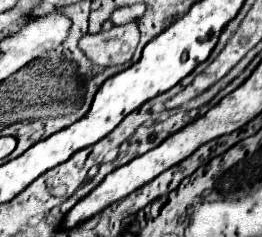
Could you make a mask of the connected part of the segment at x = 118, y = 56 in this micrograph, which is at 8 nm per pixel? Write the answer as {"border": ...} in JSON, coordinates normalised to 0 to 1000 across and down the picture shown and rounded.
{"border":[[[481,97],[427,114],[420,131],[382,131],[366,148],[321,148],[321,165],[305,165],[305,207],[359,274],[458,274],[504,249],[527,156],[534,131],[519,97]]]}

